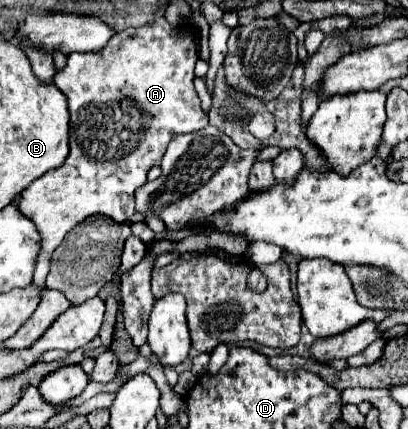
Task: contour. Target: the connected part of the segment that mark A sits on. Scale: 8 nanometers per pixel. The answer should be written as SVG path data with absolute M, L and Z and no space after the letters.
M161 17L153 25L125 29L97 53L71 53L67 57L67 67L57 71L55 87L59 87L69 101L71 151L63 167L47 171L17 197L19 211L37 225L41 235L41 253L35 265L37 285L45 285L45 277L51 267L51 253L75 225L79 225L85 217L99 213L111 217L115 223L127 221L135 213L135 189L145 185L147 171L161 163L167 143L175 135L207 127L207 115L203 113L201 101L193 87L193 69L197 59L199 49L195 27L171 27L167 19Z

